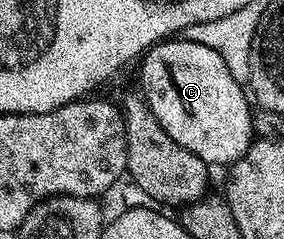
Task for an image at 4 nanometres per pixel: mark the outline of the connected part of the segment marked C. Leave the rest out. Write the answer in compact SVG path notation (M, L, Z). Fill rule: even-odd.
M165 40L147 51L138 65L142 97L174 144L182 144L182 148L213 167L227 167L247 152L254 141L251 128L254 110L251 105L248 107L250 98L245 87L230 76L226 60L214 48Z

